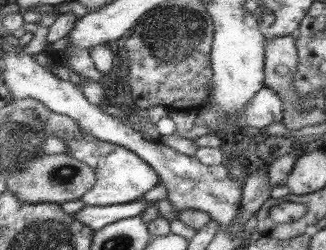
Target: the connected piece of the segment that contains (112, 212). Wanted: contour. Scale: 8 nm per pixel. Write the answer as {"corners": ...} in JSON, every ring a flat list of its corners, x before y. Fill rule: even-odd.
{"corners":[[135,201,130,204,121,204,114,206,85,206,81,211,75,213,75,218,90,226,93,230,101,230,109,224,114,224,119,220,129,219,133,217,142,217,143,211,149,207,150,202]]}

